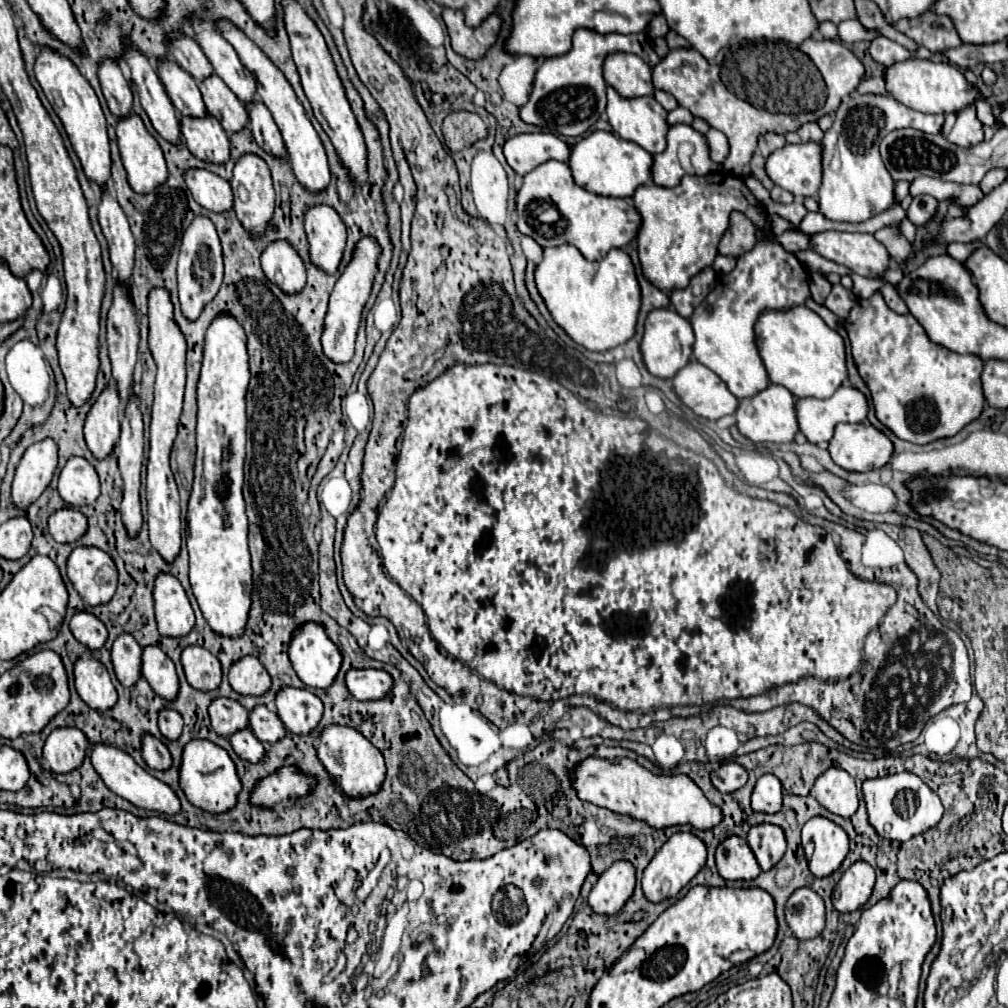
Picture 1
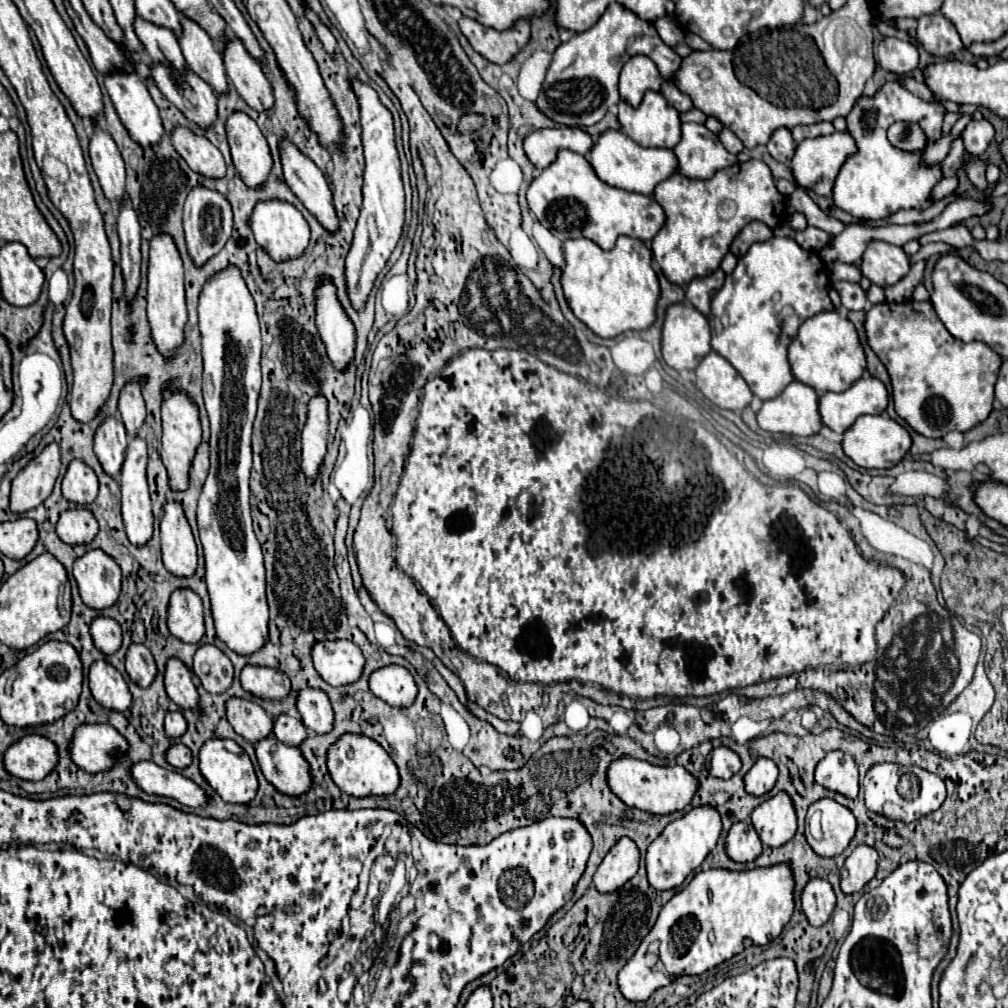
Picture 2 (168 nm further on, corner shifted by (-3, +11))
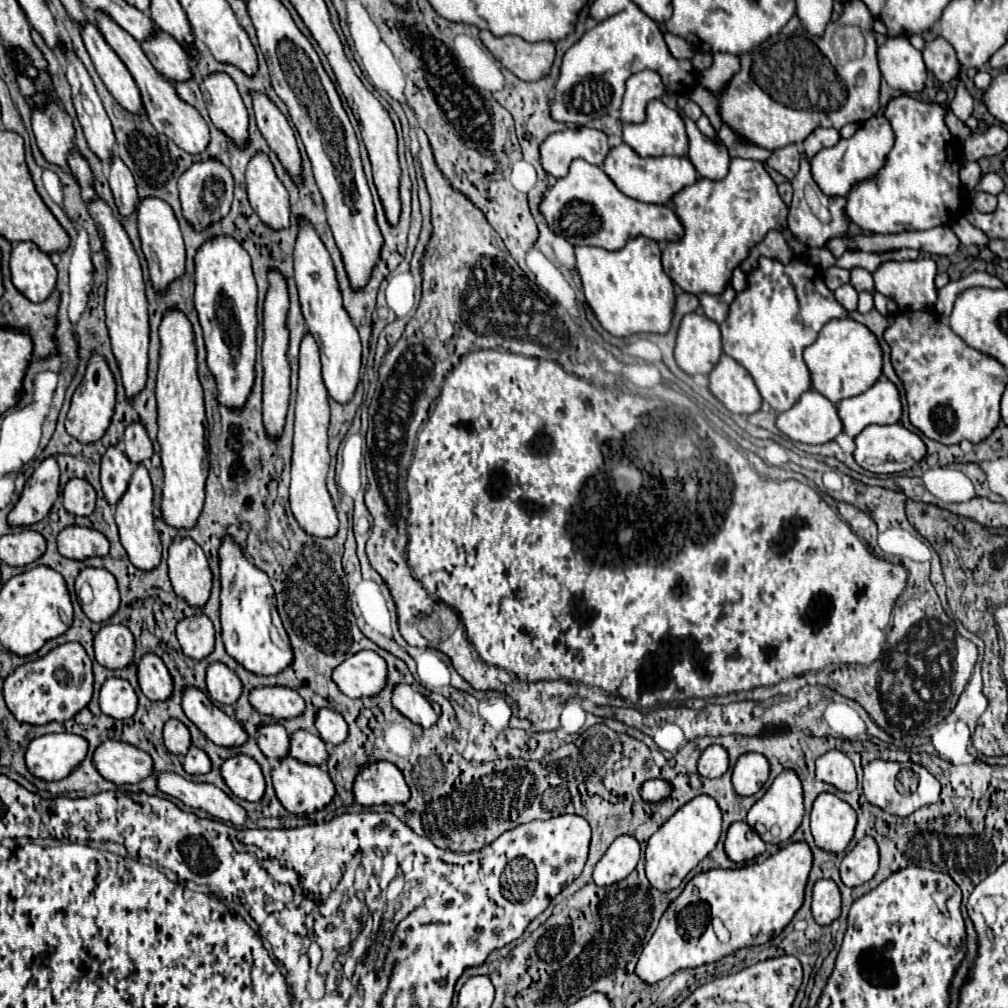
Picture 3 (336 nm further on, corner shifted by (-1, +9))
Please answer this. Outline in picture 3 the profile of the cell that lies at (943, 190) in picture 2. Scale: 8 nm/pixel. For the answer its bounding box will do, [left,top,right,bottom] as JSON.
[961,161,981,189]

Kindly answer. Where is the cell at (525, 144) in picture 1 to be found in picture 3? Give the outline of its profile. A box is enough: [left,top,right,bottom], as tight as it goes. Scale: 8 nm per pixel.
[541,127,611,177]

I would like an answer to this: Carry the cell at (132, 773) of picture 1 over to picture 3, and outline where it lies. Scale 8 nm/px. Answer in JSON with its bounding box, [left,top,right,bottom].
[159,773,249,827]

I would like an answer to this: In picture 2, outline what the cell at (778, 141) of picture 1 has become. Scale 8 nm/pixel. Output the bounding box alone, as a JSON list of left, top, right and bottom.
[767,127,795,163]

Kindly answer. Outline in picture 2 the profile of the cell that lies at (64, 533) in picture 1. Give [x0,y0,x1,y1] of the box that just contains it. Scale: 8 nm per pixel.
[57,507,97,545]

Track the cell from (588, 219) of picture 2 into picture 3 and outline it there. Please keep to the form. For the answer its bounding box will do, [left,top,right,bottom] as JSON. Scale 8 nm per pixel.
[541,159,683,251]

